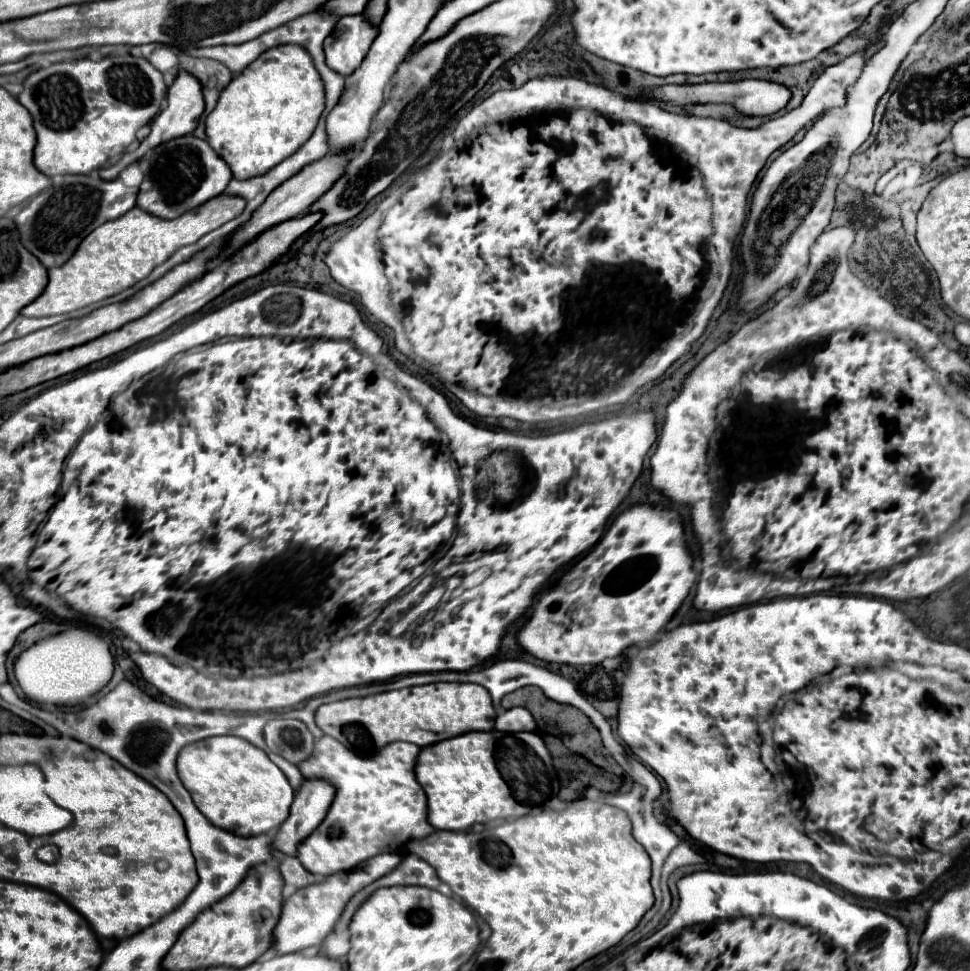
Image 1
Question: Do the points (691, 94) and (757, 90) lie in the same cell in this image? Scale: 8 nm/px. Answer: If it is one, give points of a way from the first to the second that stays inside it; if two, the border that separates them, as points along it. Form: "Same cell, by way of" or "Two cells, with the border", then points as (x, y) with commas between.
Same cell, by way of (723, 90)

